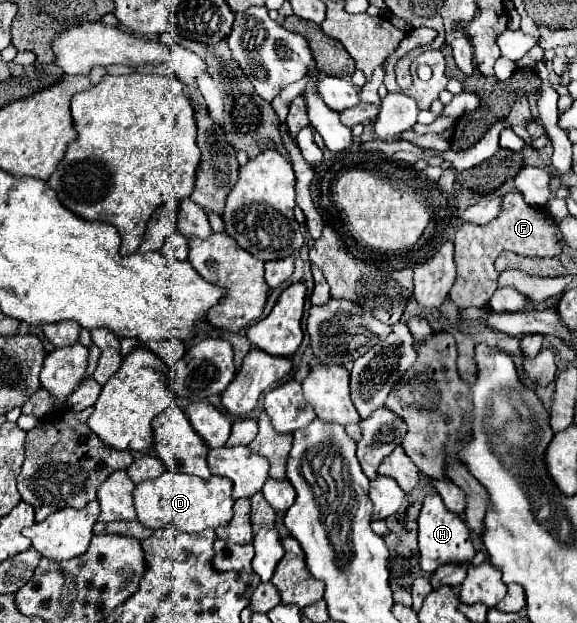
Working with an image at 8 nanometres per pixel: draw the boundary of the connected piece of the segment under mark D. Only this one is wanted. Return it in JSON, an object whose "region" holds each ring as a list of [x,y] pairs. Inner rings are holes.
{"region":[[[165,471],[157,479],[141,481],[135,487],[135,513],[137,519],[149,529],[163,529],[169,525],[179,527],[185,533],[197,533],[205,529],[217,529],[233,517],[233,483],[227,477],[211,477],[203,481],[195,475]]]}

